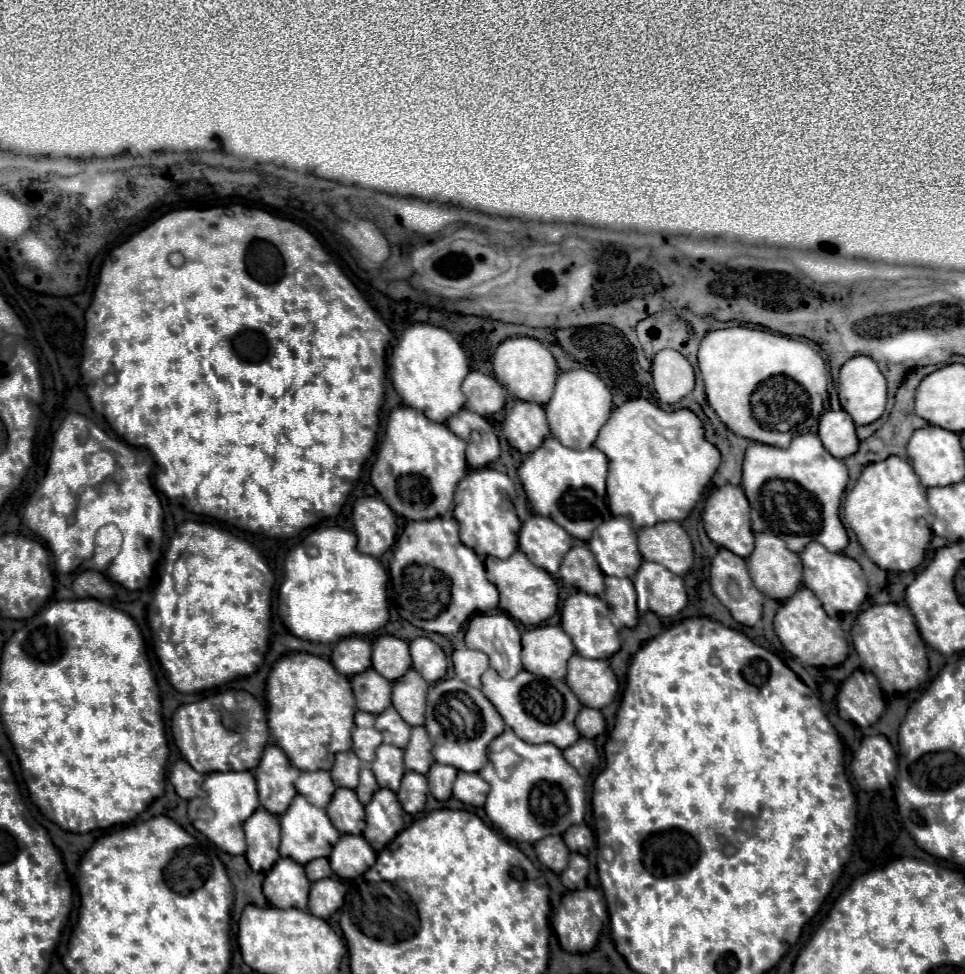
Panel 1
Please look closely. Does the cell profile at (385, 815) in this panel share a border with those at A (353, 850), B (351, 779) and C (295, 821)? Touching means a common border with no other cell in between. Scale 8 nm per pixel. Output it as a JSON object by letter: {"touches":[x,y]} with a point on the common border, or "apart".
{"A":{"touches":[368,843]},"B":"apart","C":"apart"}

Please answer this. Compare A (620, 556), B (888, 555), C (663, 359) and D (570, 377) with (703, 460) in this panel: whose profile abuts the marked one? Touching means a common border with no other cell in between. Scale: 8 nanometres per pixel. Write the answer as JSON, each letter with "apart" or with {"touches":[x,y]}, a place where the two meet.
{"A":{"touches":[628,519]},"B":"apart","C":{"touches":[664,406]},"D":{"touches":[603,425]}}

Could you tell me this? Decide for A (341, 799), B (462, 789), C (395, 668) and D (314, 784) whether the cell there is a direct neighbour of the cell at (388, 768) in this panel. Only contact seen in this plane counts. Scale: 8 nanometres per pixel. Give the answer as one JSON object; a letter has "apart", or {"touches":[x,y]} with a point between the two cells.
{"A":"apart","B":"apart","C":"apart","D":"apart"}

